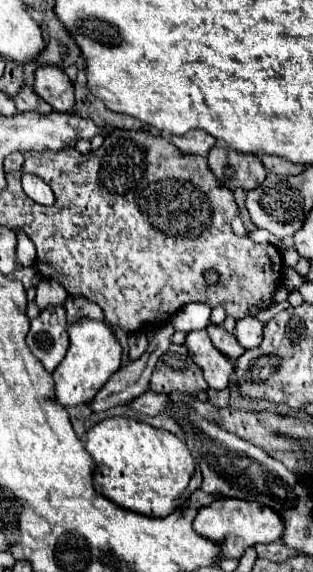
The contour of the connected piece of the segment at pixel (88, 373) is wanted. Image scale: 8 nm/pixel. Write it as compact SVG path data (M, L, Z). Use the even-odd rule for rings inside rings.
M81 317L79 321L71 323L69 329L69 349L65 359L61 361L61 365L55 369L53 379L55 379L55 393L57 393L57 401L65 407L71 405L83 405L89 403L97 391L109 381L109 377L121 367L121 355L123 349L119 345L119 341L115 339L111 327L105 321L97 321L97 319L89 319L89 317Z

